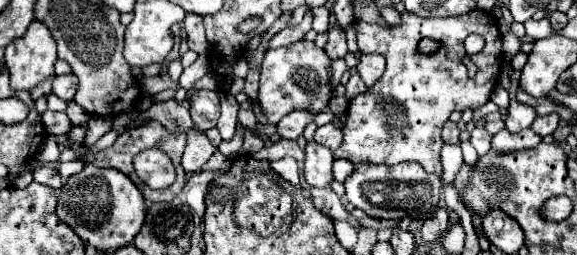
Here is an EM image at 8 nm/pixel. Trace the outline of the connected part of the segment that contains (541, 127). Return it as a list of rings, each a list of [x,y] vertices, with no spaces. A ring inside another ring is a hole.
[[[549,113],[549,115],[545,115],[545,117],[537,117],[537,119],[533,121],[531,129],[533,129],[537,135],[547,137],[547,135],[551,135],[551,133],[557,129],[557,125],[559,125],[559,115],[557,115],[557,113]]]

